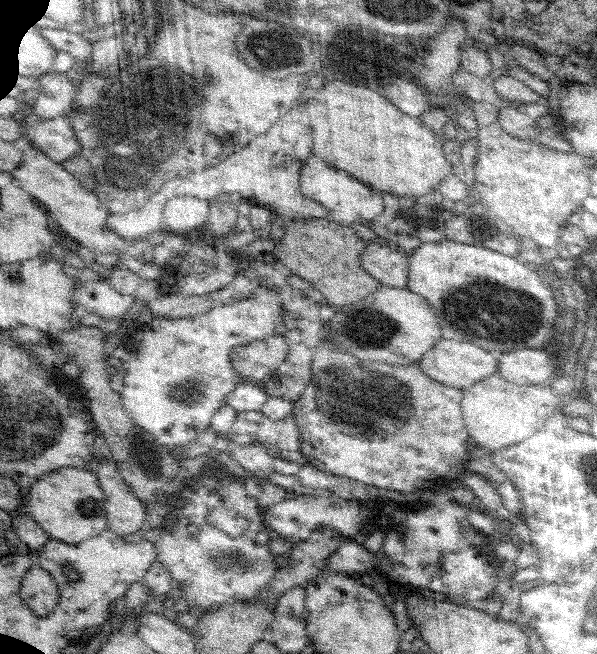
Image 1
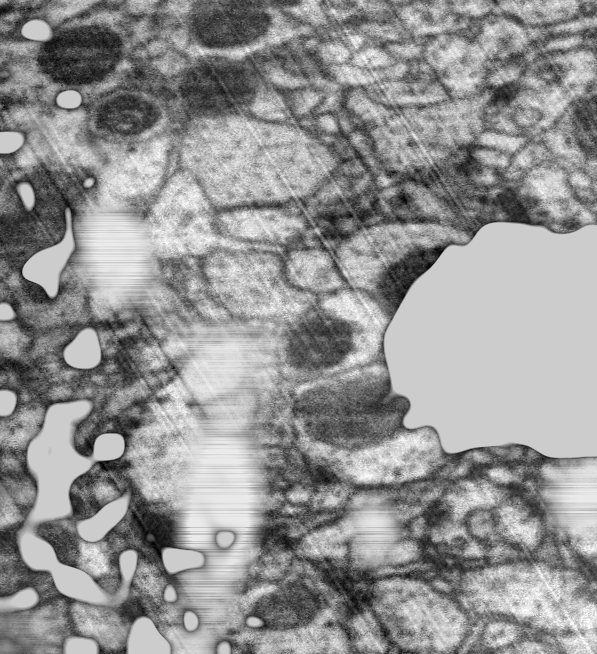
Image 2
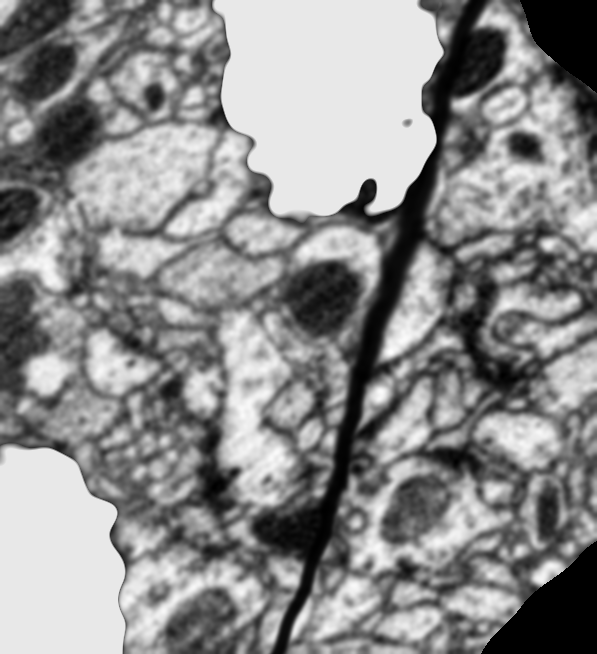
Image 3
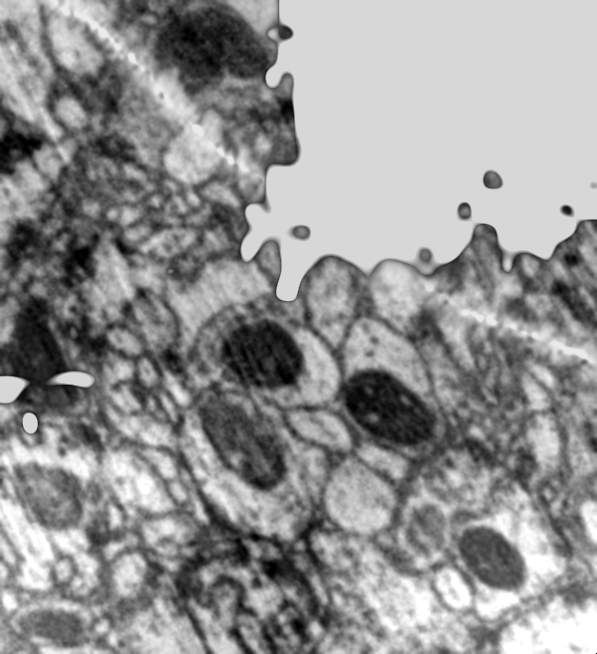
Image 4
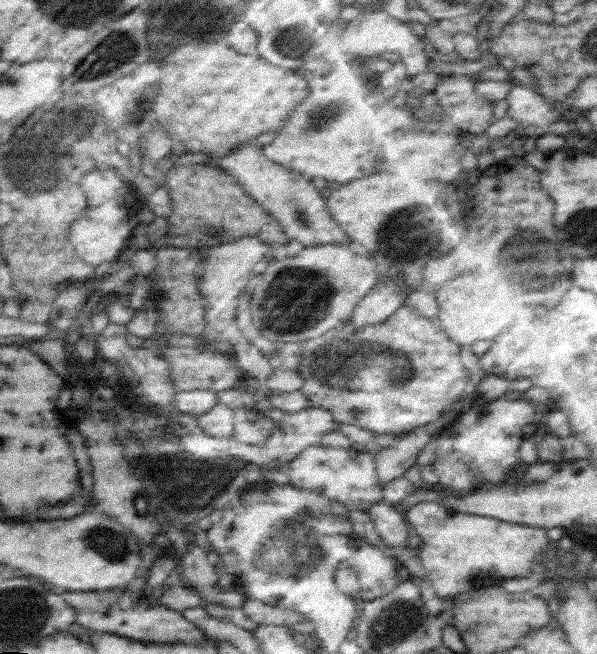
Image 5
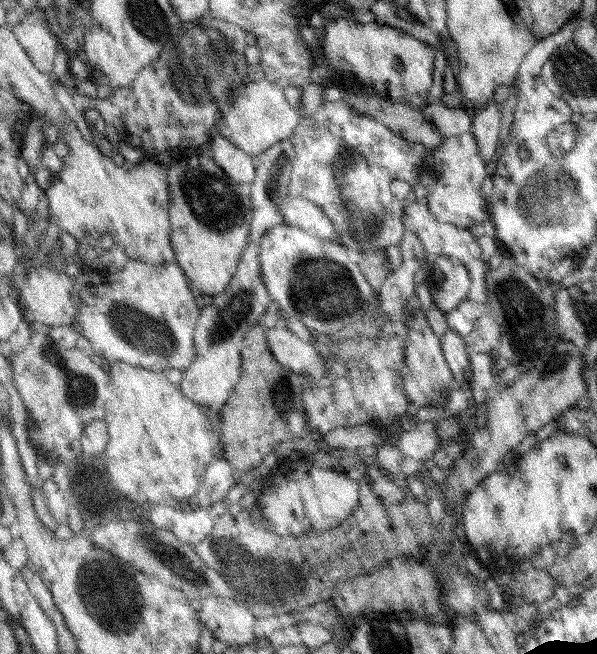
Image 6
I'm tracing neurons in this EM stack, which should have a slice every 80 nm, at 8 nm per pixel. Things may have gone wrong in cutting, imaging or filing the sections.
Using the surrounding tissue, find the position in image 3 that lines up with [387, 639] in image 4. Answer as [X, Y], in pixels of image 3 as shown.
[563, 169]

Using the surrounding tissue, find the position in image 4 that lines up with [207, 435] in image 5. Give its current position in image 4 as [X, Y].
[96, 363]

